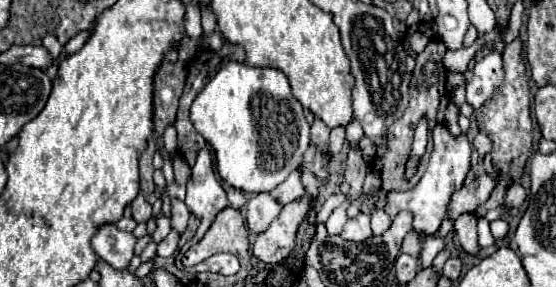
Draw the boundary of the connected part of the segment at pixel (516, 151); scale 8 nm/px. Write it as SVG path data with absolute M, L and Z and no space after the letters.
M515 38L511 44L505 46L503 50L503 66L505 66L505 82L503 86L489 98L479 110L477 110L477 124L479 130L485 132L491 142L491 160L493 166L497 168L497 186L491 192L491 198L481 204L473 214L481 218L487 210L497 208L503 204L503 196L513 180L517 180L523 174L525 162L531 156L531 136L533 136L533 122L531 122L531 112L529 112L529 84L527 84L527 70L523 62L523 44L521 38Z

